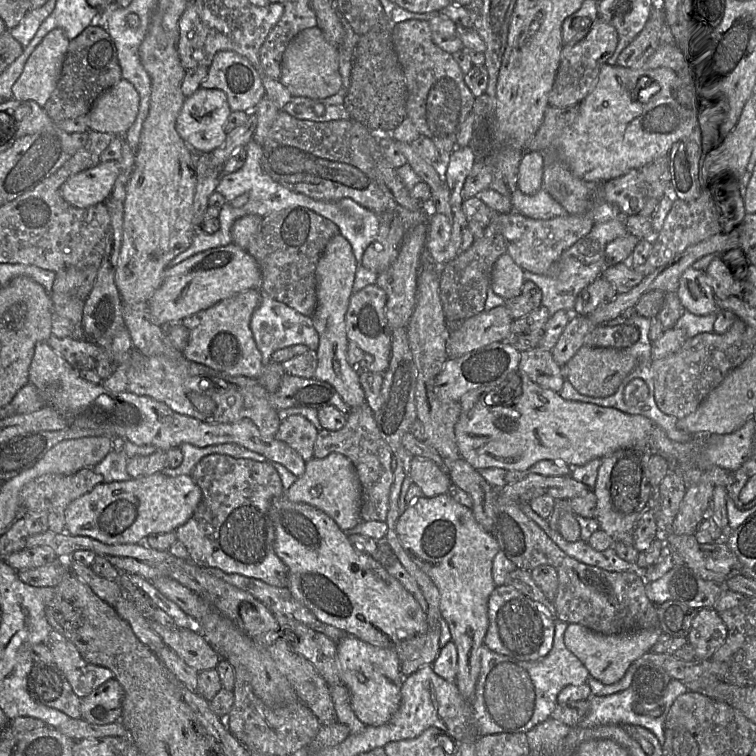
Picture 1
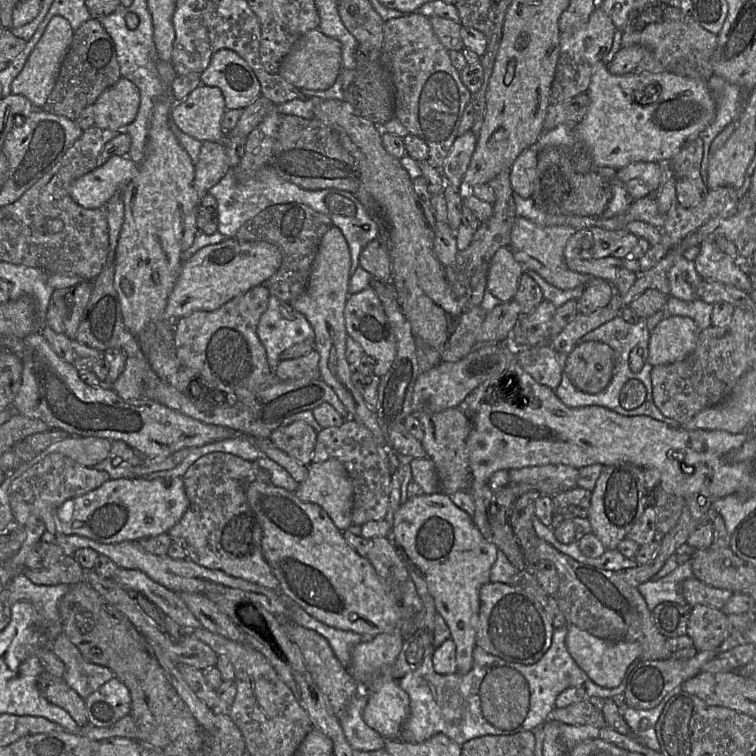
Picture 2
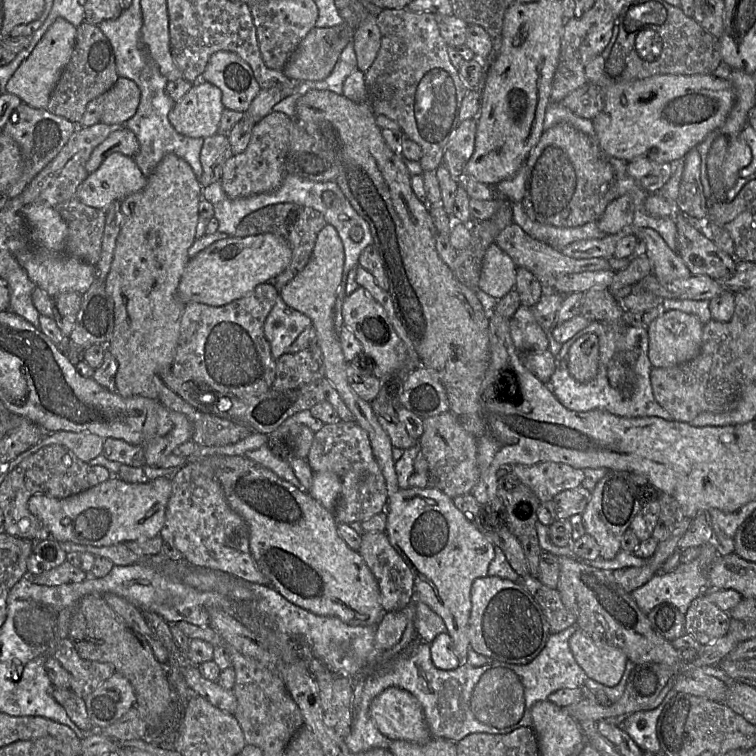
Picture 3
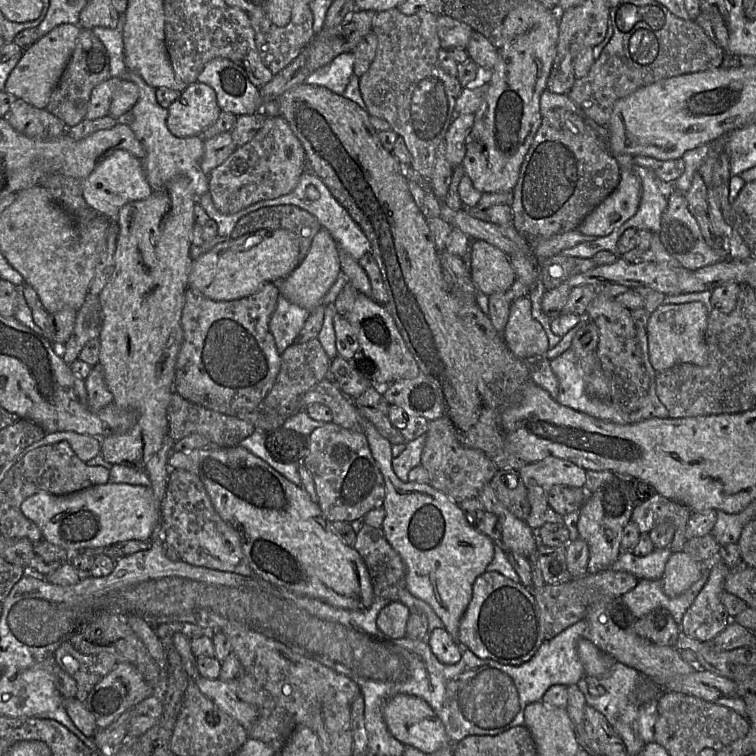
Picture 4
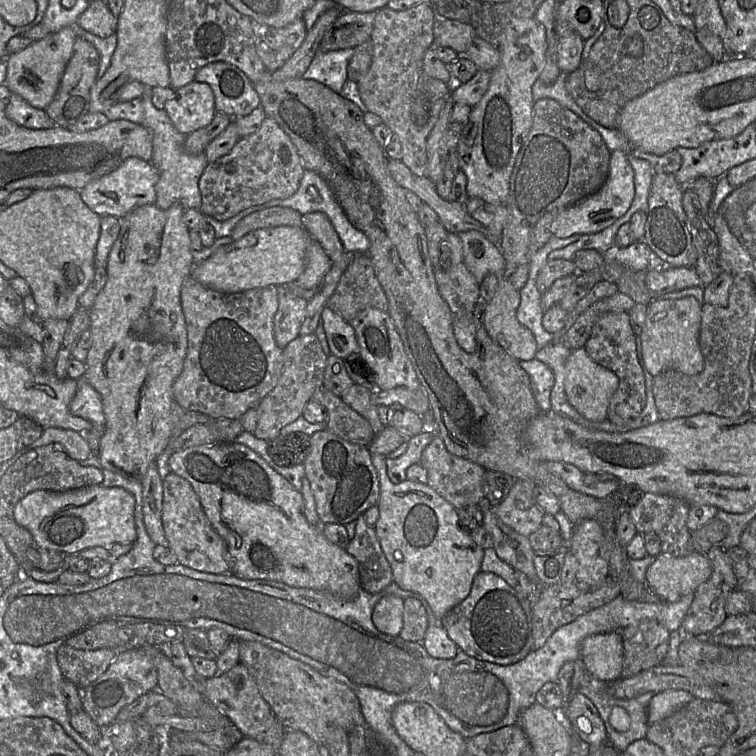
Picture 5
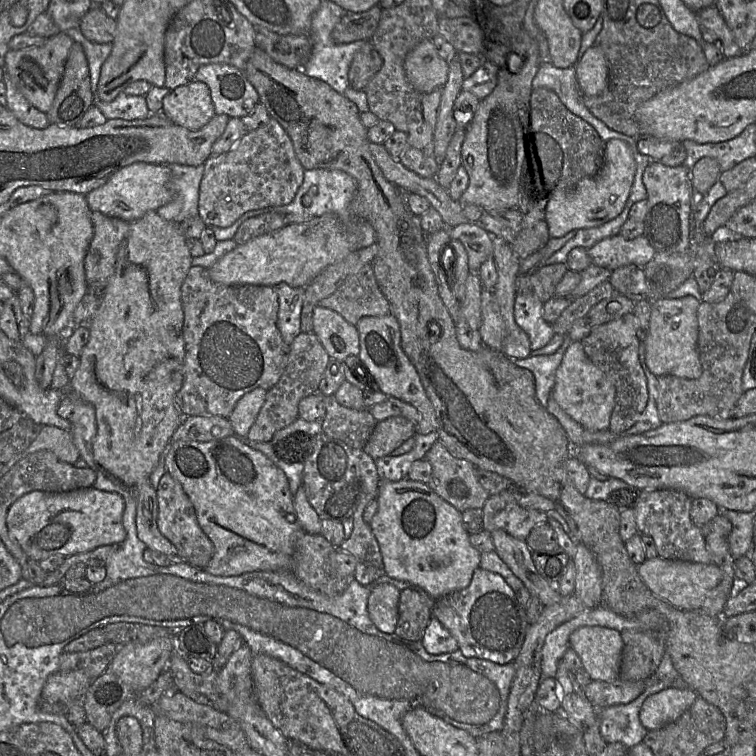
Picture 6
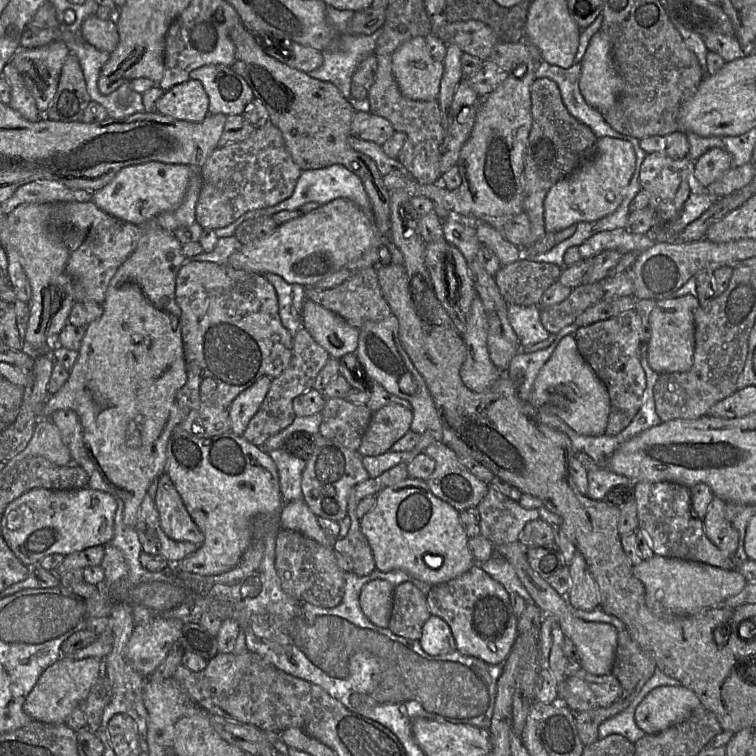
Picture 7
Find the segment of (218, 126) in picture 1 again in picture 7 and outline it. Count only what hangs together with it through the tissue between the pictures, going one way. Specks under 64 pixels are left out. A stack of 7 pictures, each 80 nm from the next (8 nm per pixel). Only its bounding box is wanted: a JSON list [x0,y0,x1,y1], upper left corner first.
[157,79,209,122]

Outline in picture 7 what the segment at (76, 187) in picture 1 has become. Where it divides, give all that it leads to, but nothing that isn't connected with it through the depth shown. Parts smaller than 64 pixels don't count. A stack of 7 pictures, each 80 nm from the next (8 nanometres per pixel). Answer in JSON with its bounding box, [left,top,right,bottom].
[91,162,199,225]

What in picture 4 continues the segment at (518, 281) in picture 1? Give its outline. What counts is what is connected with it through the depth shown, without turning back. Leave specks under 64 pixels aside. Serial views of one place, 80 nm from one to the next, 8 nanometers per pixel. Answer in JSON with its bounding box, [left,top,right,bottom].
[469,240,515,293]

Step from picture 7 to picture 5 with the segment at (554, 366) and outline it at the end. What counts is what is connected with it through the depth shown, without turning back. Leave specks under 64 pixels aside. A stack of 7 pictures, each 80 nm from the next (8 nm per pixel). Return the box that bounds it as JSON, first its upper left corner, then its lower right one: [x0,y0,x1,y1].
[565,347,619,422]

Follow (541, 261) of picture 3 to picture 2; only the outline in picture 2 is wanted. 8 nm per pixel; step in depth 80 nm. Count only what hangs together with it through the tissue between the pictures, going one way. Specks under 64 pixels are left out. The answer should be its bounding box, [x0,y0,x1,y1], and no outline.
[565,256,638,295]

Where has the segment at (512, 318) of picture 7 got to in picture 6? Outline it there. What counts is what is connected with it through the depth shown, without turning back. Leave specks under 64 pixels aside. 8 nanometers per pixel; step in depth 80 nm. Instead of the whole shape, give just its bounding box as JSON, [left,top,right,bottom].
[514,293,554,350]

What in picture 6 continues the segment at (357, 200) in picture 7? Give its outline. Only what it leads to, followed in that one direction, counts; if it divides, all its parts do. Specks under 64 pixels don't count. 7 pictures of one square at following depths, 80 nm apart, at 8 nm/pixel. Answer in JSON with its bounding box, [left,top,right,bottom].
[212,169,376,248]

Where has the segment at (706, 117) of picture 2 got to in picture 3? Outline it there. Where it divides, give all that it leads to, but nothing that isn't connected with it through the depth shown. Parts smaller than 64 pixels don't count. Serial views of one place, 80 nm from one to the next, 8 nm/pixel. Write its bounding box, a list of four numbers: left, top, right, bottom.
[585,54,736,163]

